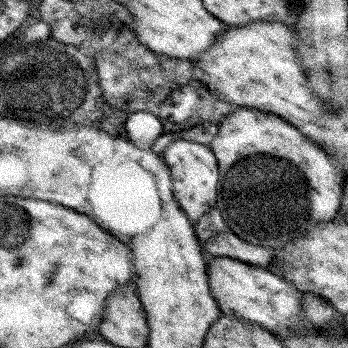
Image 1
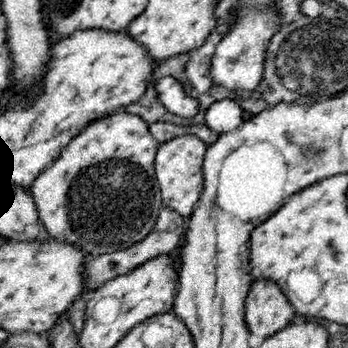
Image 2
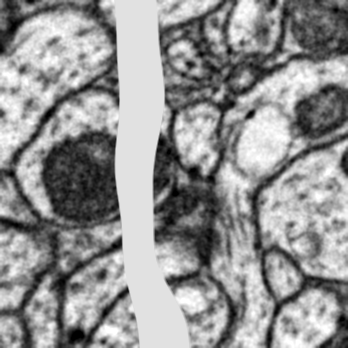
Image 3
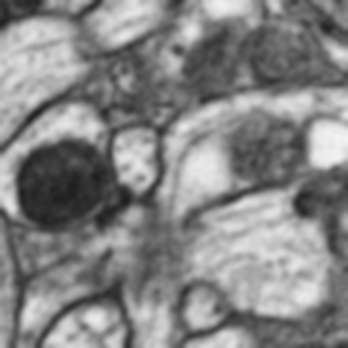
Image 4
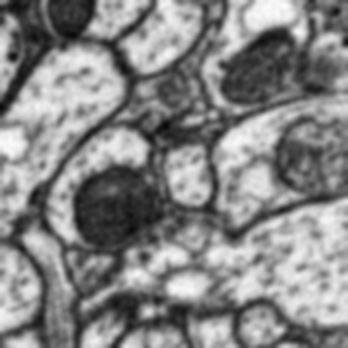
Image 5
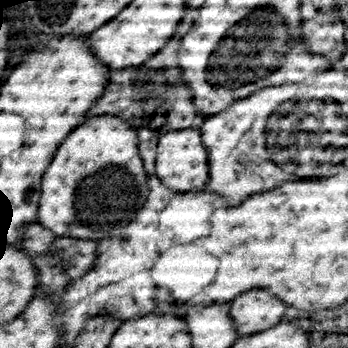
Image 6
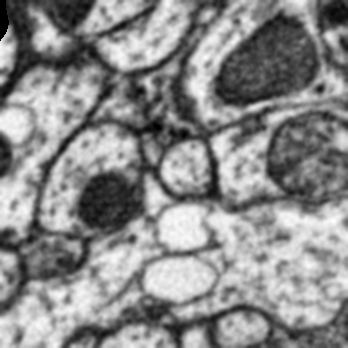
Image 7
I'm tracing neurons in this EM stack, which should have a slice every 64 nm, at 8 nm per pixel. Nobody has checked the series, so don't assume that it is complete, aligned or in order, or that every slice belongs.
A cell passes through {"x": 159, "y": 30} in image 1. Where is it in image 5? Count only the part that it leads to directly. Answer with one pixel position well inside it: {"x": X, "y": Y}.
{"x": 166, "y": 35}

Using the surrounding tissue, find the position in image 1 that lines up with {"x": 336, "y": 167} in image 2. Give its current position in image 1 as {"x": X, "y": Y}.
{"x": 38, "y": 193}

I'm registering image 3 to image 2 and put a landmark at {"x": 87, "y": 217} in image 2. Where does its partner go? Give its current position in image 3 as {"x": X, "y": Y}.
{"x": 69, "y": 190}

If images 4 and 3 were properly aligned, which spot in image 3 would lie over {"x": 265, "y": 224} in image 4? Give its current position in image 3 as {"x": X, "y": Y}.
{"x": 315, "y": 189}

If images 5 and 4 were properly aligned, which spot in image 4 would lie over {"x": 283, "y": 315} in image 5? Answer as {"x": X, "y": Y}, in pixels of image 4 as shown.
{"x": 221, "y": 303}

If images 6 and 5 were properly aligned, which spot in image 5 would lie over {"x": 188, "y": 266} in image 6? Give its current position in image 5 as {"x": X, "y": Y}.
{"x": 189, "y": 281}

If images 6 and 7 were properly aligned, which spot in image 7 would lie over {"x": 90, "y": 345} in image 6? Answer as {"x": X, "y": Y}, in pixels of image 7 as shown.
{"x": 80, "y": 345}

